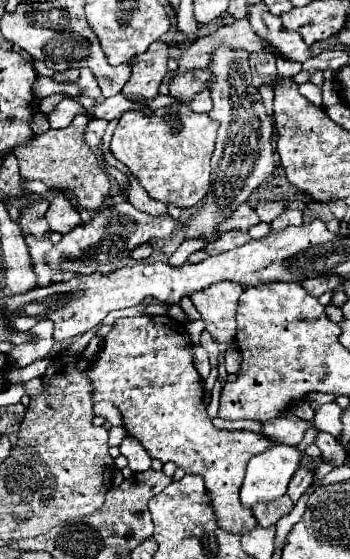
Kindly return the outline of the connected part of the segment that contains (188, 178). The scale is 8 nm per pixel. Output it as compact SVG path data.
M172 103L168 107L156 109L152 115L138 113L138 111L124 113L120 117L118 127L114 129L110 151L118 161L122 161L132 171L132 175L140 181L140 185L146 189L146 193L152 199L162 201L166 205L176 205L180 209L188 209L200 203L208 193L210 157L214 151L216 135L218 135L218 123L212 121L206 113L194 113L186 105L178 107L178 103Z

